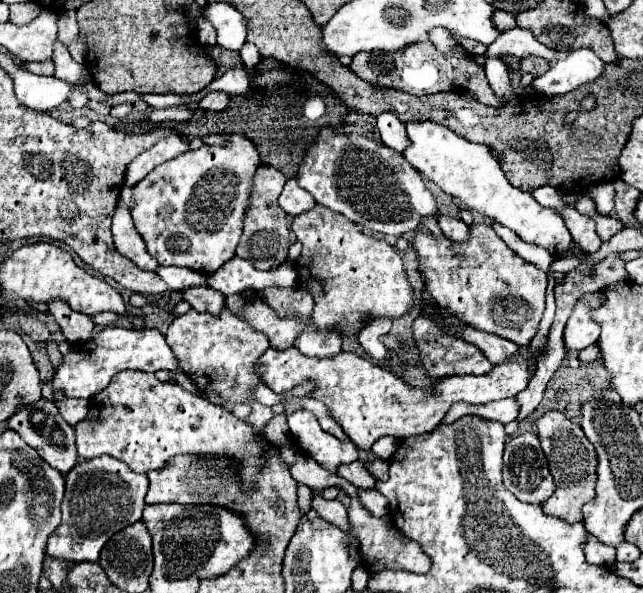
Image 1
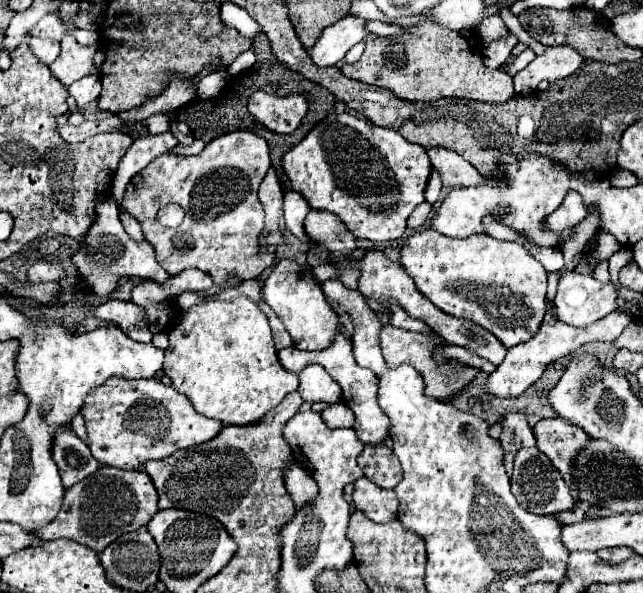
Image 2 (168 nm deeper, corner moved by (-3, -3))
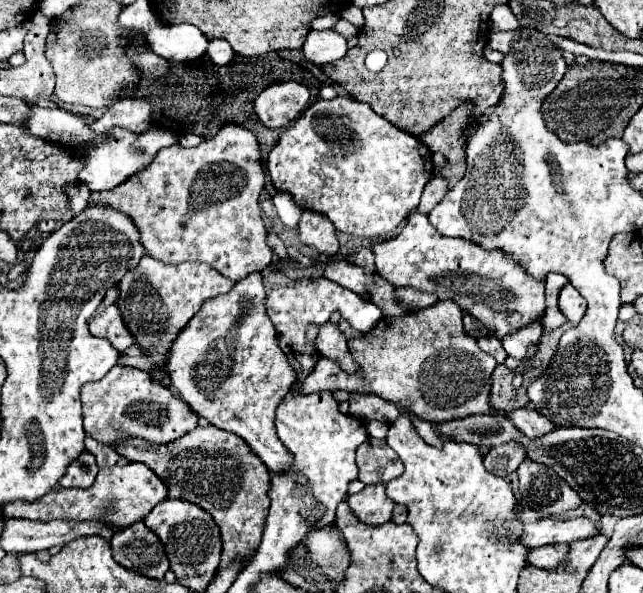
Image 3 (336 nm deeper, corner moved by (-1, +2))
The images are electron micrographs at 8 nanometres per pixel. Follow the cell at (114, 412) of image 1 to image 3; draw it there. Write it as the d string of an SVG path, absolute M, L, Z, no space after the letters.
M116 365L112 367L100 381L96 383L86 383L82 385L80 391L80 401L82 401L82 417L84 417L84 431L88 435L92 435L96 441L104 443L104 445L116 445L116 443L124 443L128 439L144 439L148 443L172 443L176 439L180 439L182 435L186 435L188 431L198 427L198 417L196 413L188 407L188 403L184 403L176 391L172 391L168 385L156 385L156 381L152 381L152 377L146 371L134 369L134 367L122 367Z

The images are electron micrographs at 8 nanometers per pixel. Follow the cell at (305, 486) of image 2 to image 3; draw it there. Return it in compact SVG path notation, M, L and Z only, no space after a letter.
M252 273L252 277L234 283L234 287L226 295L206 299L200 311L174 339L168 351L166 371L170 375L170 385L190 405L194 413L204 417L214 427L242 437L272 473L282 475L288 473L288 469L292 469L294 455L288 449L284 449L284 443L276 435L274 411L284 401L284 395L292 389L296 381L296 371L288 363L284 351L278 347L276 329L272 327L272 321L266 315L264 301L266 291L262 287L260 273Z

